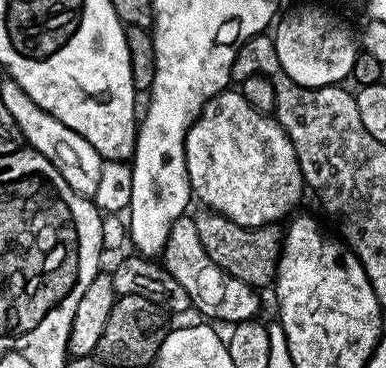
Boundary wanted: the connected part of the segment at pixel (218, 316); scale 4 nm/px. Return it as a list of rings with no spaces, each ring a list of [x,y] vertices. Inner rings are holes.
[[[183,215],[170,226],[170,234],[166,240],[166,248],[160,254],[161,264],[166,272],[184,287],[190,305],[203,313],[203,318],[211,322],[230,321],[237,323],[255,320],[258,313],[258,297],[255,286],[246,285],[240,279],[228,275],[212,259],[208,259],[208,251],[204,251],[204,243],[200,243],[200,231],[196,231],[193,216]]]

